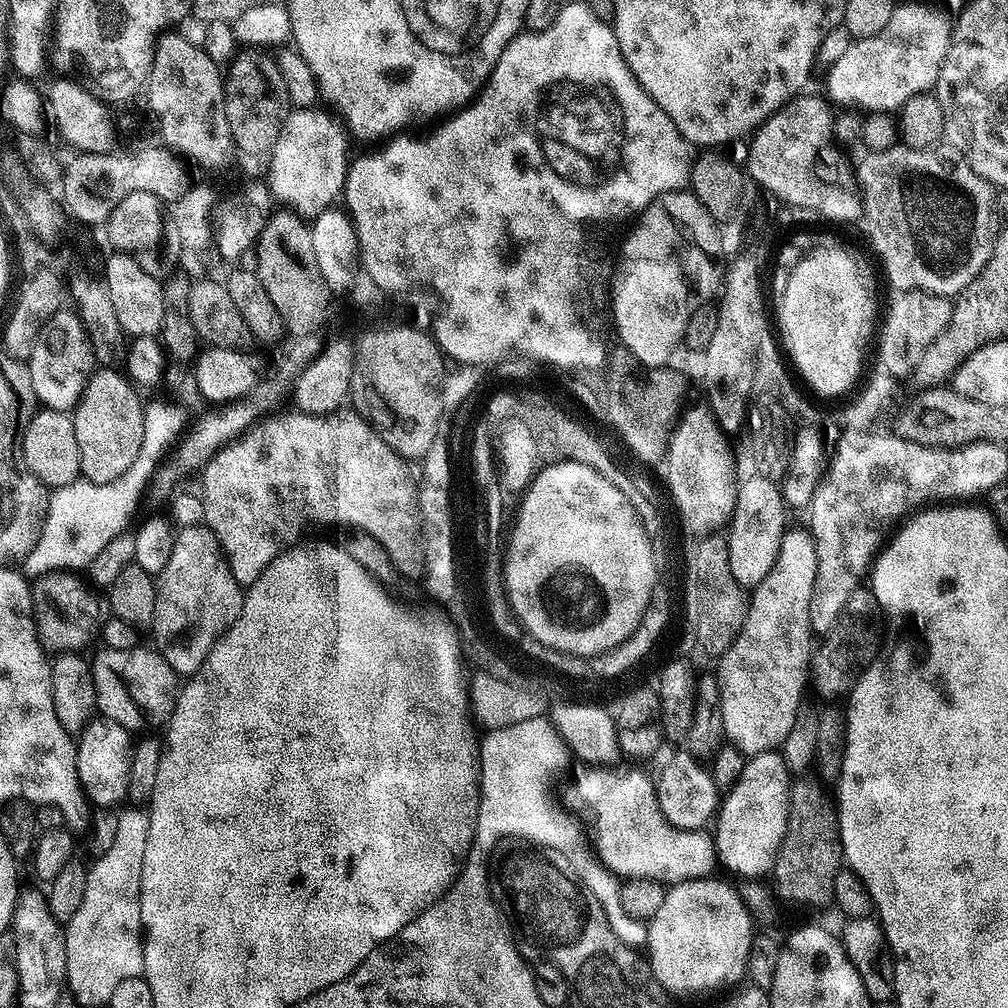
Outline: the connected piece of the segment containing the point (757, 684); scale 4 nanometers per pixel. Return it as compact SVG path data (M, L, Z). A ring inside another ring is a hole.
M803 529L785 531L773 568L759 585L751 589L742 630L723 656L719 657L720 669L715 669L714 675L717 694L720 696L718 707L724 740L746 758L779 749L786 734L790 734L790 726L794 726L796 713L801 711L800 698L804 694L804 680L806 684L806 673L814 655L814 633L809 615L814 572L815 546L812 537Z

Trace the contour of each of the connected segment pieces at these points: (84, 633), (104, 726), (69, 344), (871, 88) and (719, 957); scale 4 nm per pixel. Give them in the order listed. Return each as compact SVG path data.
M40 578L31 585L32 621L36 624L36 636L49 653L79 653L80 648L97 639L102 624L100 604L88 596L89 585L85 584L76 580L72 588L68 588L64 578Z
M93 718L79 732L76 740L78 778L82 782L84 793L93 805L112 808L119 800L123 801L127 797L133 751L133 737L113 720Z
M61 310L53 314L38 334L34 350L28 356L26 363L37 401L43 407L71 413L97 367L92 343L79 315L72 310Z
M897 3L890 14L890 22L882 26L873 36L861 36L849 43L846 54L838 58L827 69L828 92L833 101L844 104L840 106L855 105L857 109L868 112L895 113L914 94L932 92L936 87L936 79L940 73L942 62L946 58L946 50L952 41L953 17L931 8L928 4L900 4Z
M704 877L671 885L665 891L662 906L647 921L646 959L656 983L667 993L698 994L714 988L728 988L737 985L747 973L750 942L754 934L752 916L741 893L716 879Z

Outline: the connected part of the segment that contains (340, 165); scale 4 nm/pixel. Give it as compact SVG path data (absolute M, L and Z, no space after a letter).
M313 106L289 111L267 157L266 183L273 201L301 218L315 218L333 207L336 199L341 199L350 167L345 129L327 111L319 112L318 108Z

